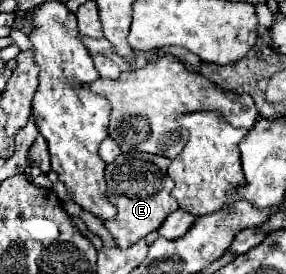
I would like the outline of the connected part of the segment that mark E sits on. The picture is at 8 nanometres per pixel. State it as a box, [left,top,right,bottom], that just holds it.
[106,152,178,248]

